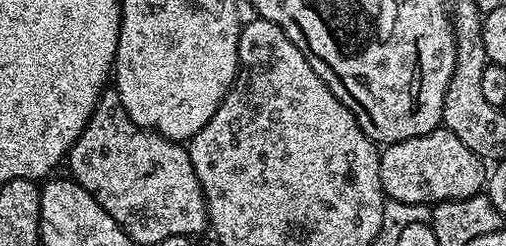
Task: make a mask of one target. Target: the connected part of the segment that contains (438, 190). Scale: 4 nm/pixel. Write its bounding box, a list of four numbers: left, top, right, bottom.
[380,128,488,206]

